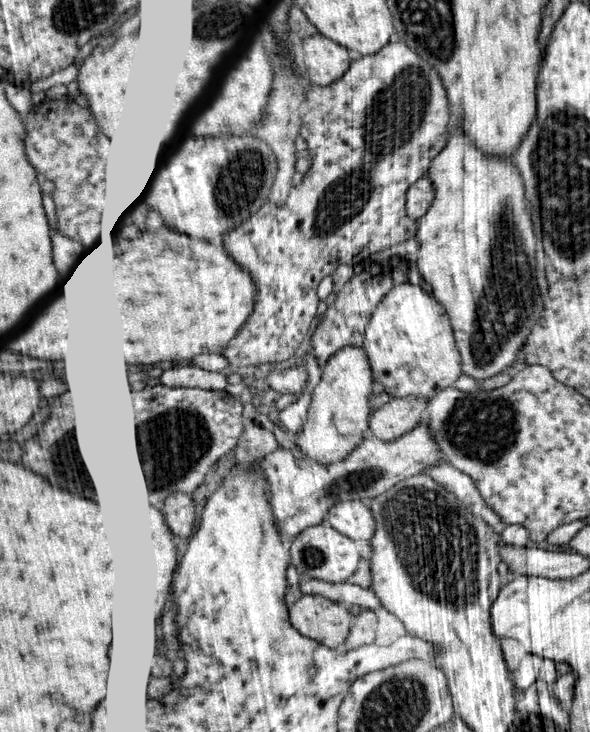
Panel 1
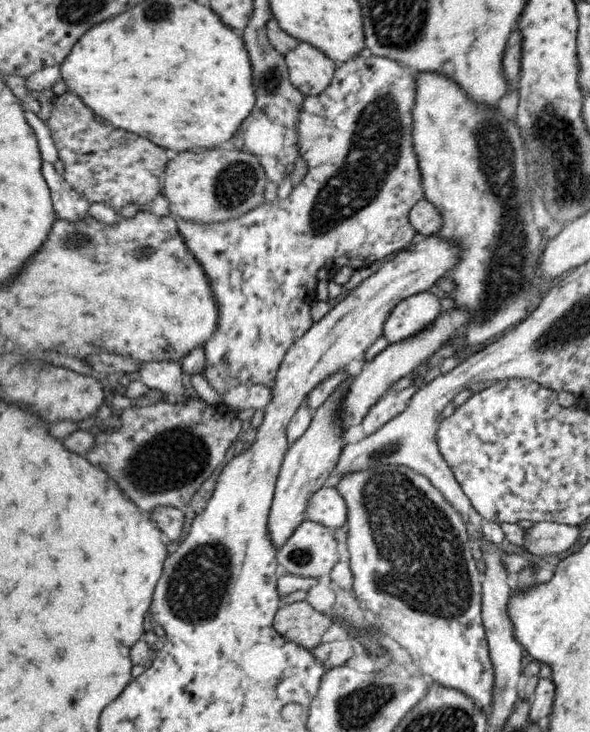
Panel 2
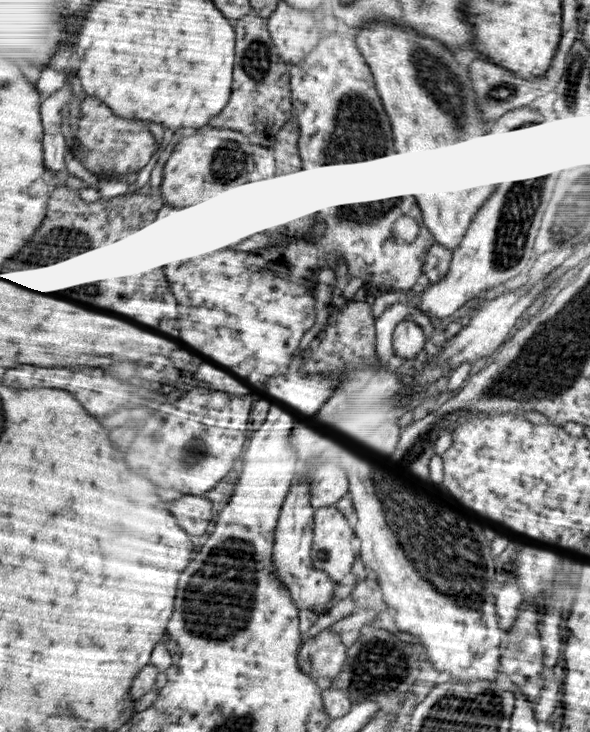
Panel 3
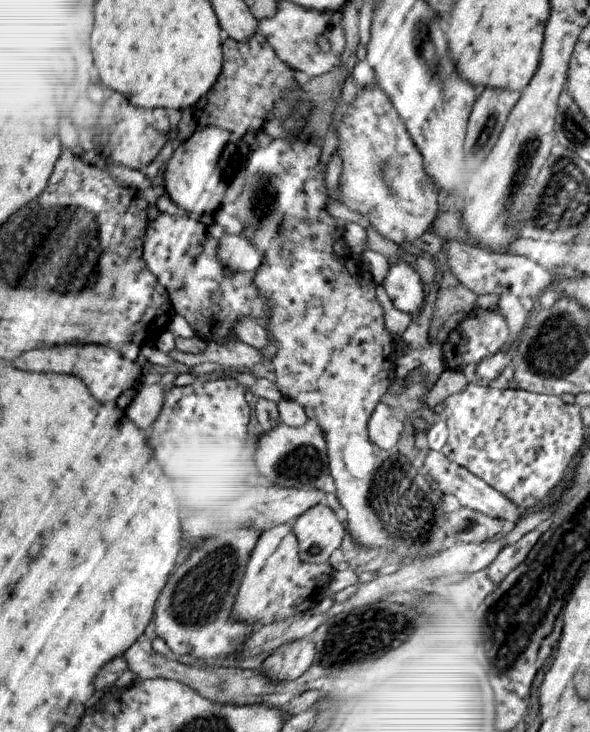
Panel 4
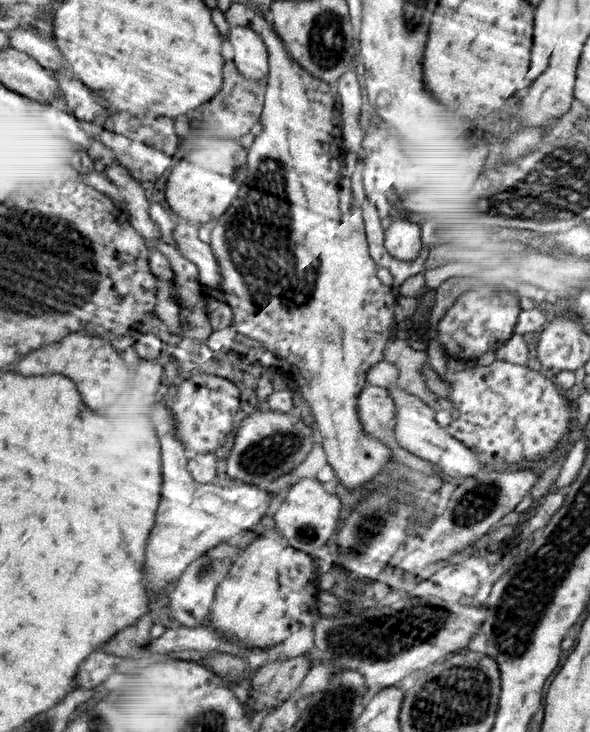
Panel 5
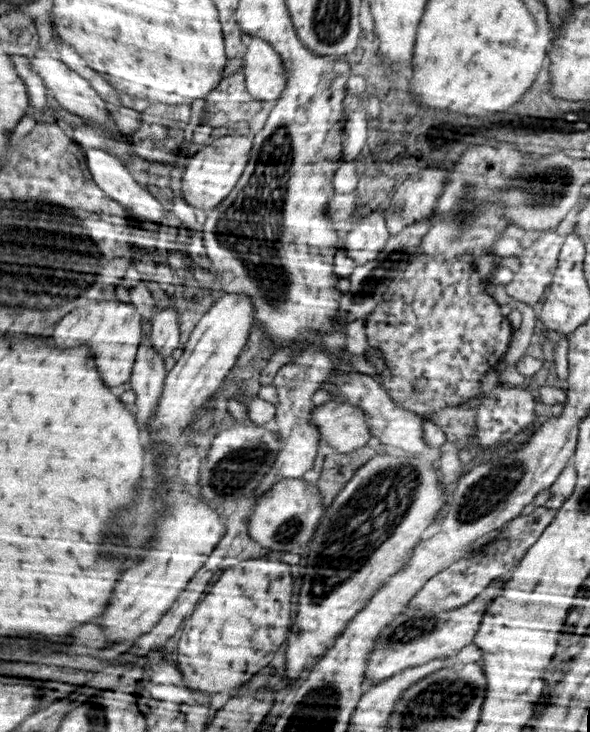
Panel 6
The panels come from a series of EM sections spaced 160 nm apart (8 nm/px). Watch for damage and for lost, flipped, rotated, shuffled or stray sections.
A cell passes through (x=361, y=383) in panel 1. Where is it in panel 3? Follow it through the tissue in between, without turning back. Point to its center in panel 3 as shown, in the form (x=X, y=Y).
(x=294, y=566)

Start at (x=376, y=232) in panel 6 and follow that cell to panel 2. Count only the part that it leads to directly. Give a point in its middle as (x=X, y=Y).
(x=412, y=317)

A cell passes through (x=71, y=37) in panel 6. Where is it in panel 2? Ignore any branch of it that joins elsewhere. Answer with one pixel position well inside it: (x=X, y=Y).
(x=166, y=71)

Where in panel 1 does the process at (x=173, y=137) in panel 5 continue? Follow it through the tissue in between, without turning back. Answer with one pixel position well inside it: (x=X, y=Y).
(x=100, y=185)

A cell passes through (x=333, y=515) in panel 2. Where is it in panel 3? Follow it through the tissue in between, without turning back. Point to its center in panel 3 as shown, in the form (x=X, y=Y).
(x=330, y=485)

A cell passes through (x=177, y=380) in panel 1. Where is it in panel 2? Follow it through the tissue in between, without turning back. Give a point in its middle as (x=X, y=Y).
(x=168, y=378)

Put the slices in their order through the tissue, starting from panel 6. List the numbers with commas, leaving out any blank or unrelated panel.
6, 5, 4, 3, 2, 1

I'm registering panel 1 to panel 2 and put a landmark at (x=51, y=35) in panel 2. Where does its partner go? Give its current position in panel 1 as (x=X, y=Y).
(x=60, y=41)

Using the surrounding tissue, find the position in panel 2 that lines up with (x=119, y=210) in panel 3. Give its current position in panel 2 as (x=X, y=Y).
(x=128, y=205)

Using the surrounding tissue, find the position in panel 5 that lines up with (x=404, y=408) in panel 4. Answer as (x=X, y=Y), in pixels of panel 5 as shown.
(x=410, y=386)

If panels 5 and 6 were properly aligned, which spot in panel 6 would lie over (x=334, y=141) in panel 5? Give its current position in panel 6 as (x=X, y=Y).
(x=340, y=123)

